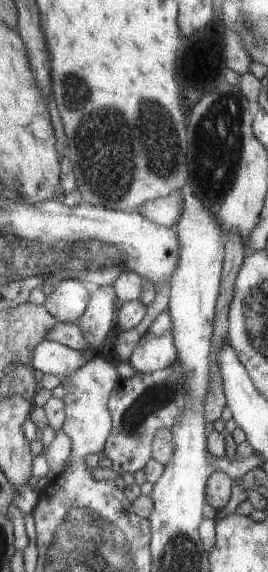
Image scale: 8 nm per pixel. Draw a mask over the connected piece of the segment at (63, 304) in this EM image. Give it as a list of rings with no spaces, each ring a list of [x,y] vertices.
[[[63,279],[53,283],[53,291],[46,295],[45,305],[58,323],[79,323],[86,313],[93,288],[89,283],[75,279]]]

